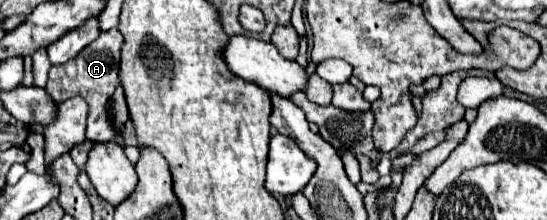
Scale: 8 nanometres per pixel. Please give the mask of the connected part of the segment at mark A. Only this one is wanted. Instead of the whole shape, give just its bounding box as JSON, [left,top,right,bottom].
[46,29,122,142]

